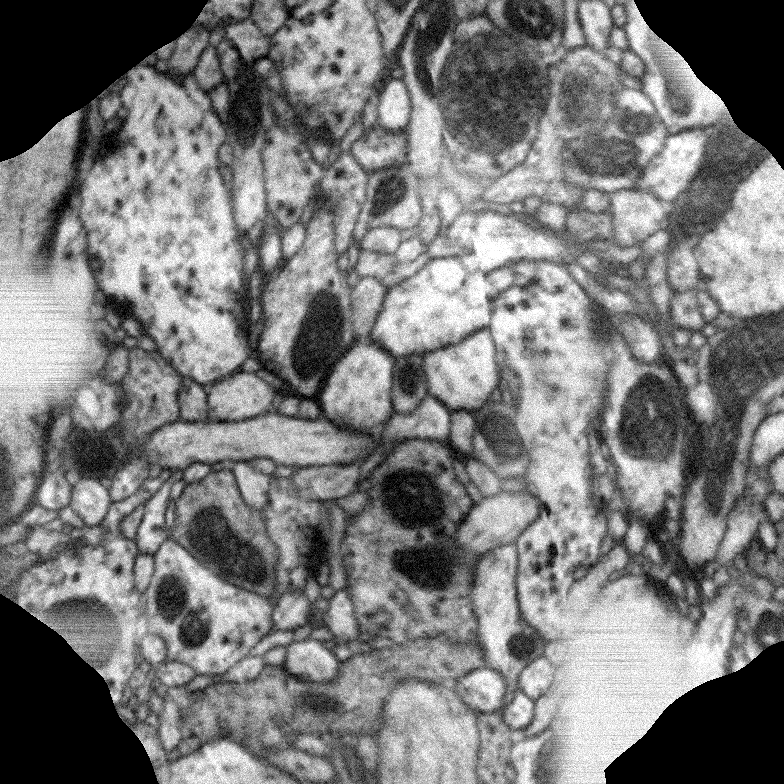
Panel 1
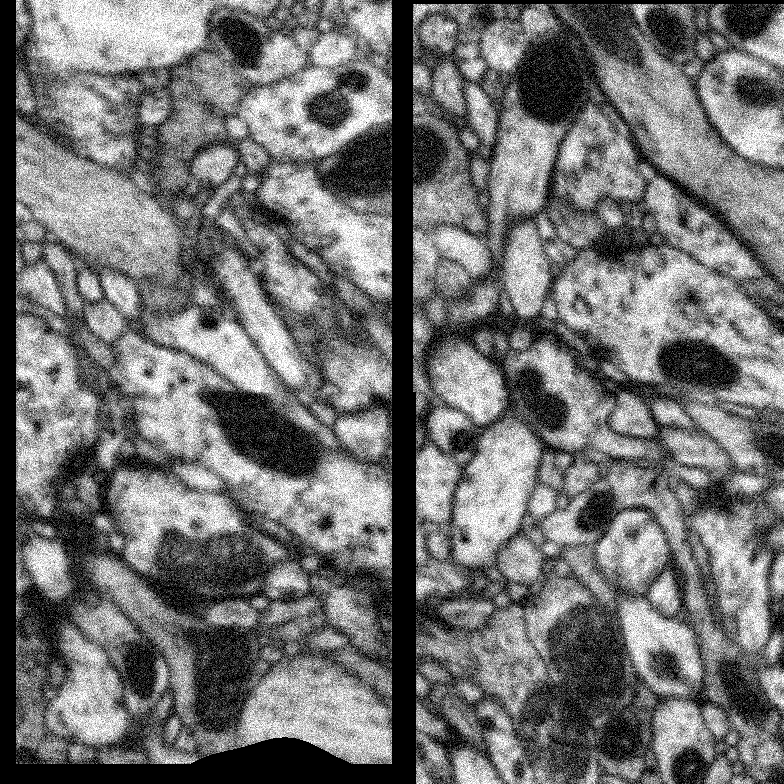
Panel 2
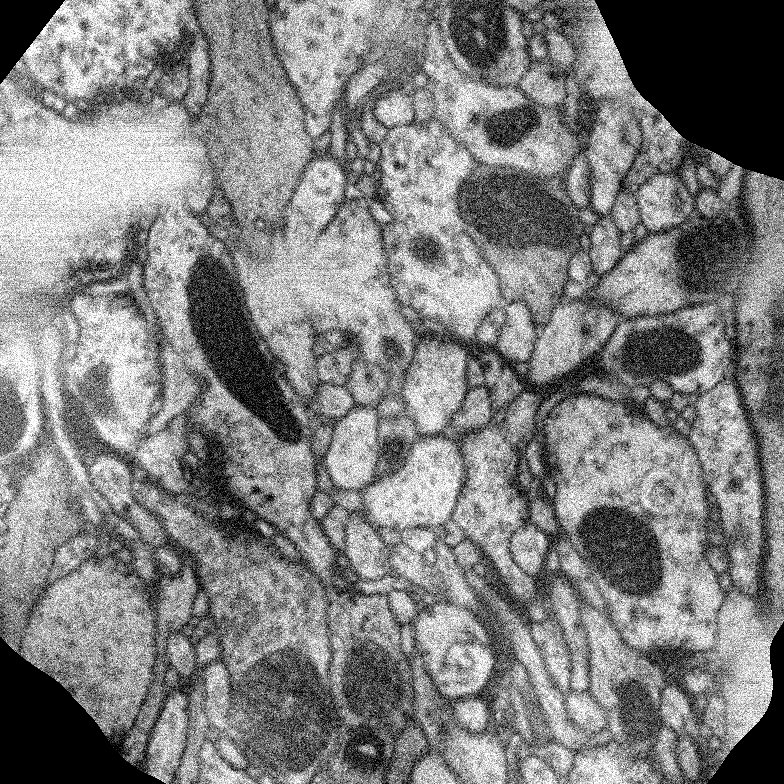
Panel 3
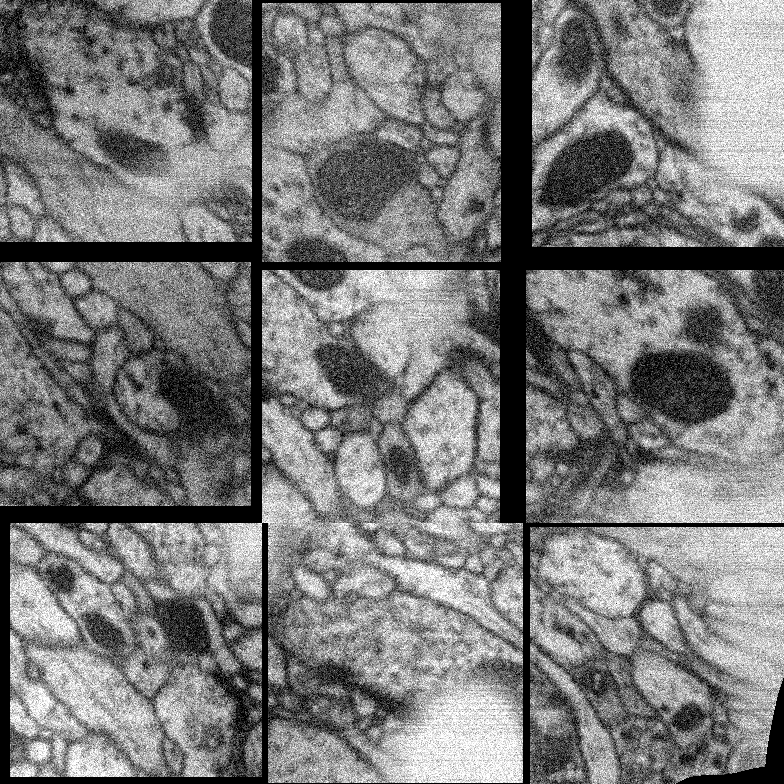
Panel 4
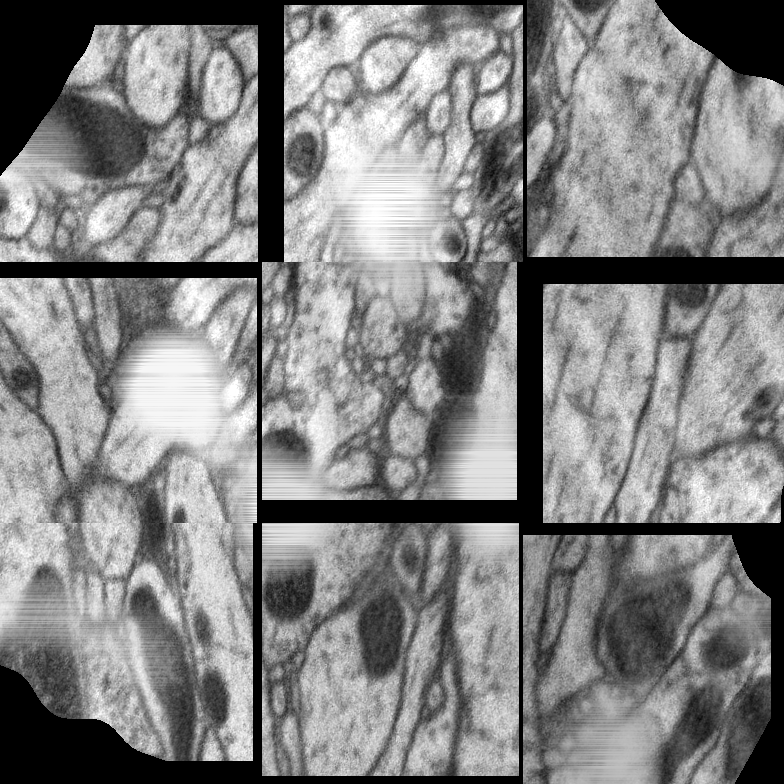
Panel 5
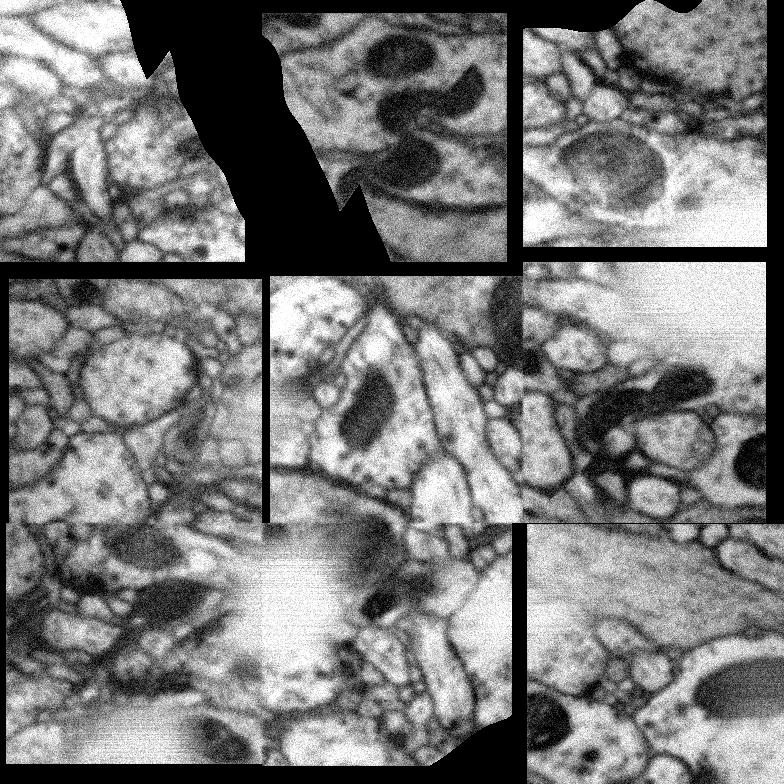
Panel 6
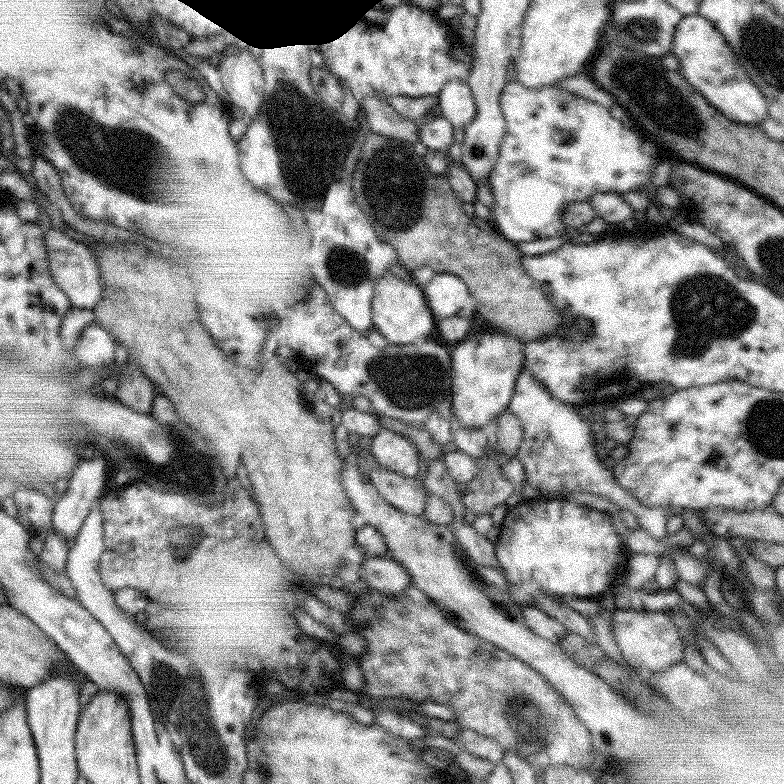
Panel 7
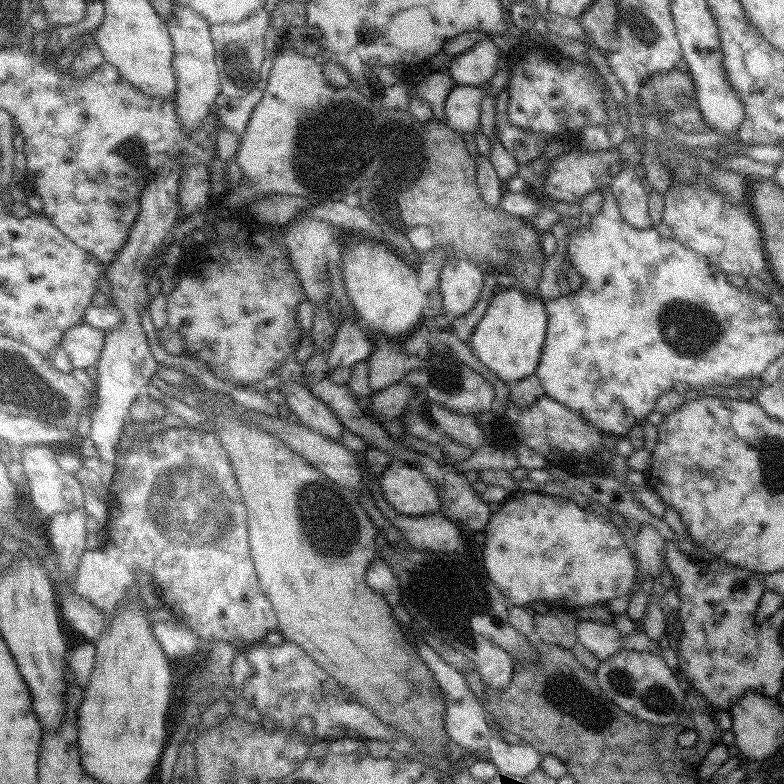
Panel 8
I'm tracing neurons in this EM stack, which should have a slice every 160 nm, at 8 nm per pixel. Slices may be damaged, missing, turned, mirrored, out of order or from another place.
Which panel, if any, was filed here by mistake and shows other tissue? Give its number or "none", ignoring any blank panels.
5

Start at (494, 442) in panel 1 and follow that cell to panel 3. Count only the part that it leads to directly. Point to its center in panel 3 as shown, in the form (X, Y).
(331, 401)

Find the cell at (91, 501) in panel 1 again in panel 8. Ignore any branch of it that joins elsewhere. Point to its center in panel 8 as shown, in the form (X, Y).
(477, 65)

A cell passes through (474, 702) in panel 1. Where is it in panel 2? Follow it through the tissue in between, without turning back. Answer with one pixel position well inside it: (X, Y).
(126, 292)

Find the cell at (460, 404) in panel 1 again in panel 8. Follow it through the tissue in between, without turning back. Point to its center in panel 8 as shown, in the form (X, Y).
(406, 491)

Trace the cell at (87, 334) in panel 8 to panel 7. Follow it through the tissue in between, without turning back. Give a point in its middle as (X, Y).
(98, 347)

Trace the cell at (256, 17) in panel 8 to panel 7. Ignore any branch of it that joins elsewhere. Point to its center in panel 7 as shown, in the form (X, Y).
(243, 78)

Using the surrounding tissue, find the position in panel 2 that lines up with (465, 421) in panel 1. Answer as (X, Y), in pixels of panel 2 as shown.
(386, 430)

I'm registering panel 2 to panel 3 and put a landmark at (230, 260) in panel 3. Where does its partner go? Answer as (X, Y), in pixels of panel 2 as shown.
(201, 359)

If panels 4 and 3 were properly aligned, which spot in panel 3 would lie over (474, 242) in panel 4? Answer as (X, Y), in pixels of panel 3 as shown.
(568, 358)

